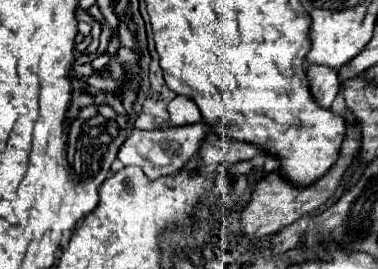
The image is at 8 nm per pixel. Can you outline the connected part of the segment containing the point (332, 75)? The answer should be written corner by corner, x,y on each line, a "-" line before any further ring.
309,65
307,77
311,83
311,93
323,107
331,107
335,95
341,89
341,79
337,75
337,69
321,67
321,65

